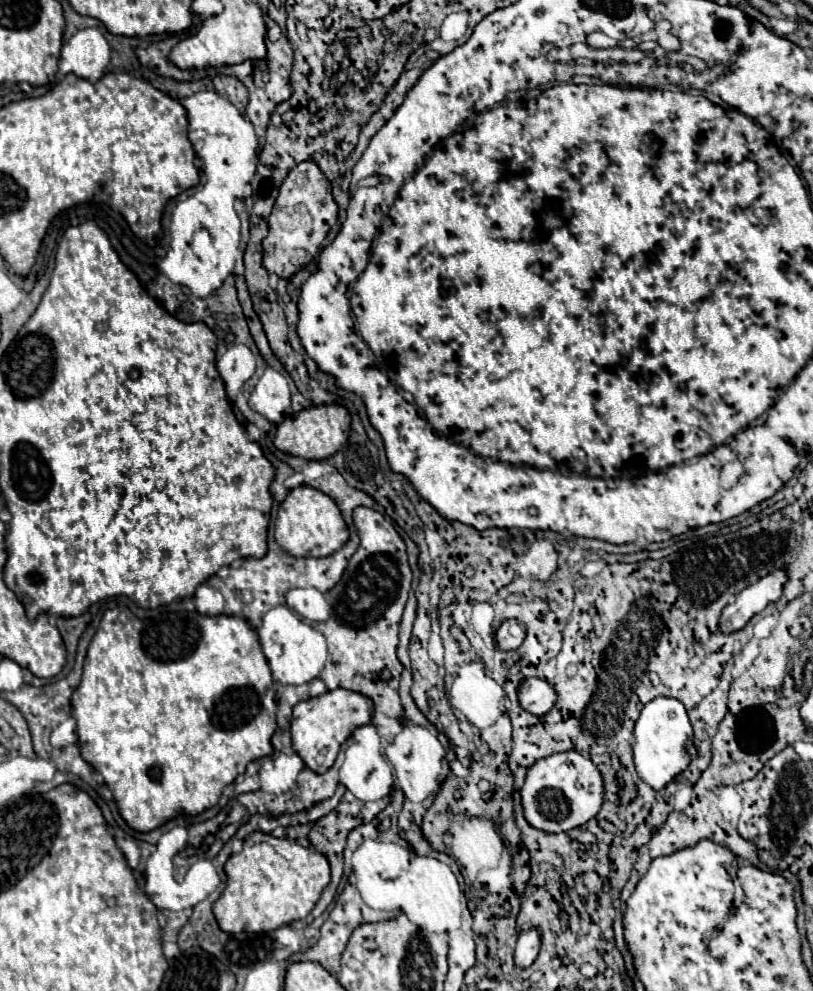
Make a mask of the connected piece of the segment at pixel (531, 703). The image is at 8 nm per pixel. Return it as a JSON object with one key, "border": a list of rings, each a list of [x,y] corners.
{"border":[[[523,679],[519,683],[519,689],[517,689],[517,697],[519,697],[519,703],[525,711],[533,713],[533,715],[545,715],[553,709],[555,701],[557,701],[557,695],[555,691],[549,687],[547,681],[543,679]]]}

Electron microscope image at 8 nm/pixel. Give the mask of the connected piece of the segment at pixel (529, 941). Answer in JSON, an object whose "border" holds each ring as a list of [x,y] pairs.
{"border":[[[529,929],[529,931],[523,931],[517,939],[517,947],[515,947],[515,967],[519,969],[527,969],[531,967],[531,963],[537,959],[537,953],[539,953],[539,947],[541,947],[541,933],[539,929]]]}

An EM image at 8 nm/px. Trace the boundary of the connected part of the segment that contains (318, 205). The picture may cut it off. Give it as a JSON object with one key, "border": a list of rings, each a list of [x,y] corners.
{"border":[[[303,161],[297,167],[293,167],[279,189],[273,213],[269,217],[269,243],[267,243],[267,237],[263,239],[263,267],[269,273],[275,273],[283,279],[289,279],[291,275],[295,275],[299,271],[299,267],[305,267],[313,261],[323,239],[329,233],[329,225],[337,223],[337,215],[339,215],[339,205],[335,203],[335,199],[331,195],[331,183],[319,171],[319,167],[313,161]]]}

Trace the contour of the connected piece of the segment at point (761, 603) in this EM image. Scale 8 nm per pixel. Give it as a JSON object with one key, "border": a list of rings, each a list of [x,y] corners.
{"border":[[[775,569],[767,577],[745,587],[735,597],[735,601],[723,609],[721,619],[719,619],[721,631],[731,633],[731,631],[743,629],[753,615],[761,613],[769,603],[775,603],[781,597],[785,581],[787,581],[785,571]]]}

